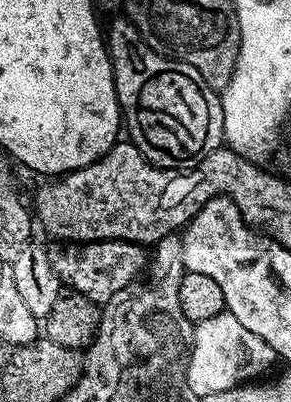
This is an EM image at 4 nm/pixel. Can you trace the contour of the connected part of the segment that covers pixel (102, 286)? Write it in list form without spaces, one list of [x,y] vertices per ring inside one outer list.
[[[85,241],[83,243],[64,243],[59,248],[60,250],[52,253],[52,266],[61,286],[78,291],[82,295],[86,295],[86,299],[97,303],[109,301],[111,297],[118,295],[118,291],[139,282],[150,260],[145,246],[135,241]]]

